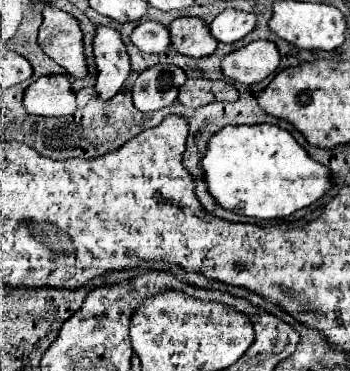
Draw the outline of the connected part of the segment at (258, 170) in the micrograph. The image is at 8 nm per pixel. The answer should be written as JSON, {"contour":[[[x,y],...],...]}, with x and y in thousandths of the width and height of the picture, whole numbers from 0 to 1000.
{"contour":[[[791,337],[637,342],[591,385],[574,445],[597,520],[626,553],[706,585],[820,585],[883,558],[946,509],[946,461],[894,434],[837,364]]]}

